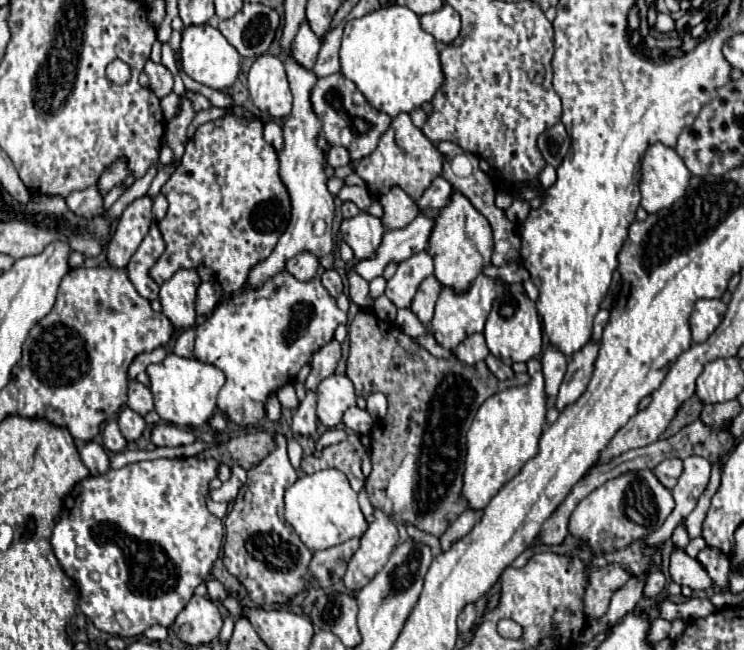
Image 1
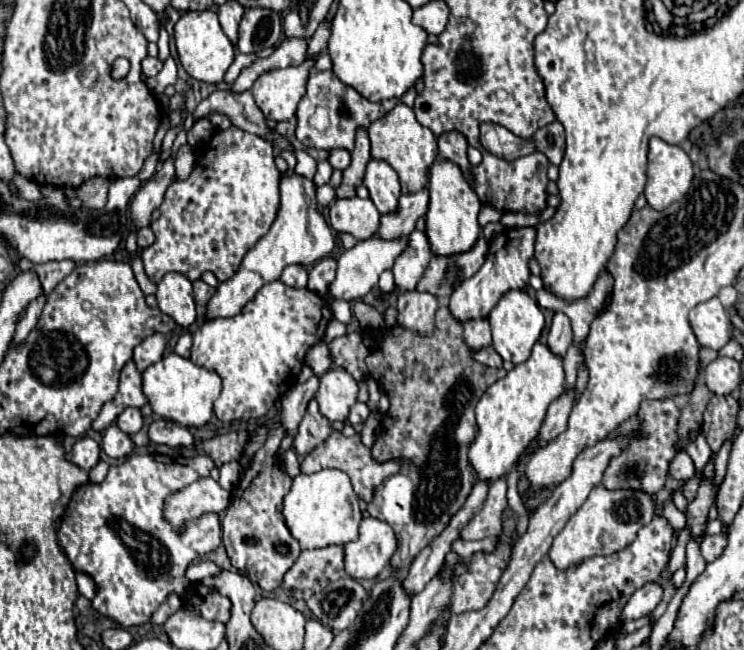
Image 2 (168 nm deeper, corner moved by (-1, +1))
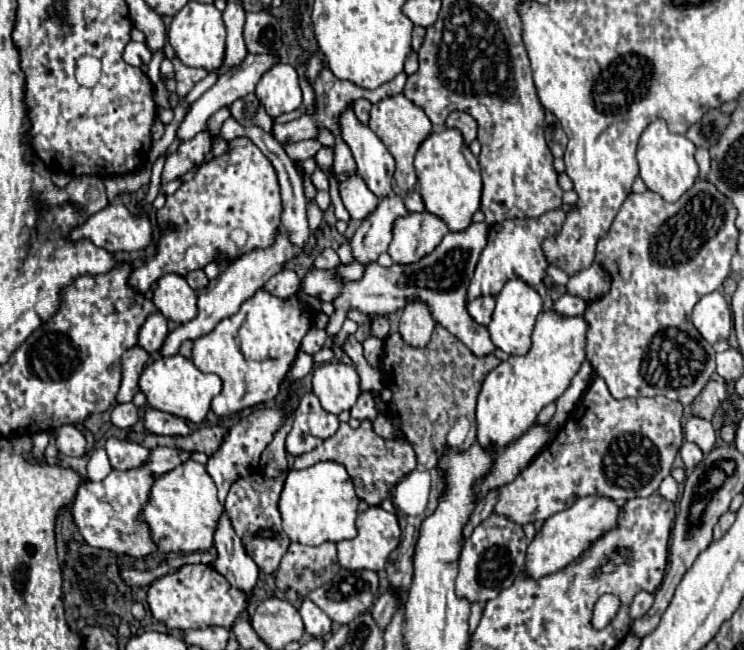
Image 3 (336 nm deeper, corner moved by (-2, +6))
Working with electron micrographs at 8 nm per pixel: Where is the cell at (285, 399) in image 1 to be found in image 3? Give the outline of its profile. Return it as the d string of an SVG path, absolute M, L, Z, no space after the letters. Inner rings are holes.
M253 473L249 477L237 479L231 485L231 491L225 499L225 513L231 519L235 533L239 535L247 555L257 563L259 571L265 575L271 575L279 569L283 555L287 553L287 547L291 545L291 541L287 539L287 533L281 527L281 515L277 509L281 491L283 491L281 479L271 479L263 473Z

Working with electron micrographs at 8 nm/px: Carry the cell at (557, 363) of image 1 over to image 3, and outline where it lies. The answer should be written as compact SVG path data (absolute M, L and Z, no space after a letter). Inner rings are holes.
M565 293L565 295L561 295L559 301L553 305L553 311L555 311L557 315L561 315L561 317L575 317L575 315L583 315L585 307L587 307L587 303L585 303L583 299Z

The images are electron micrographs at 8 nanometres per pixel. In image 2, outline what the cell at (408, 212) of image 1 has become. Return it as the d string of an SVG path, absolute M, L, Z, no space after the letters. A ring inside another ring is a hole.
M370 158L362 182L368 188L370 200L374 202L380 214L394 212L400 198L400 182L398 182L398 174L386 160Z

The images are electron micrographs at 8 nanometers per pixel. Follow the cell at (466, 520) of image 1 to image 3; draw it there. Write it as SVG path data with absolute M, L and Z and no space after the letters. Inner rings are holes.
M595 377L585 391L581 403L575 407L571 417L557 431L551 447L545 447L525 469L515 477L513 483L499 489L495 513L511 519L513 523L525 525L537 519L547 519L567 509L575 499L585 495L605 495L619 503L633 497L649 497L657 493L659 483L671 473L673 461L683 443L683 405L667 397L635 397L635 399L613 399L601 377Z

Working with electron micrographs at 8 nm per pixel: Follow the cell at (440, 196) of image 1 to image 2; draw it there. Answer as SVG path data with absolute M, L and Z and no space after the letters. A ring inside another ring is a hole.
M420 190L410 196L400 196L398 208L394 212L380 216L380 226L374 238L396 240L408 236L414 230L416 220L426 214L426 208L428 208L428 190Z

